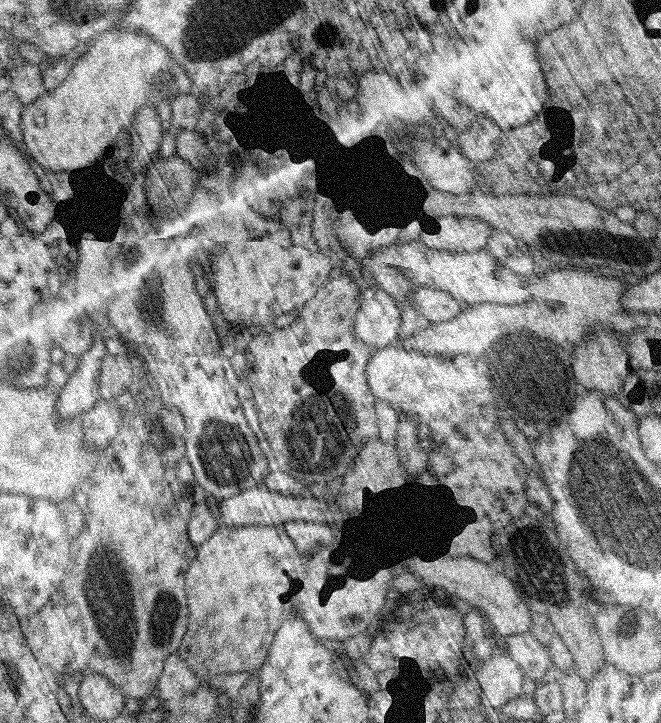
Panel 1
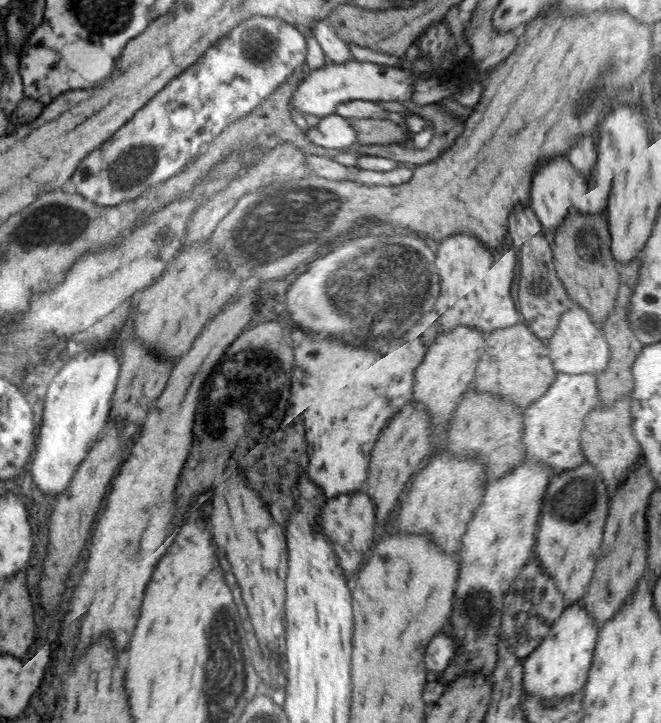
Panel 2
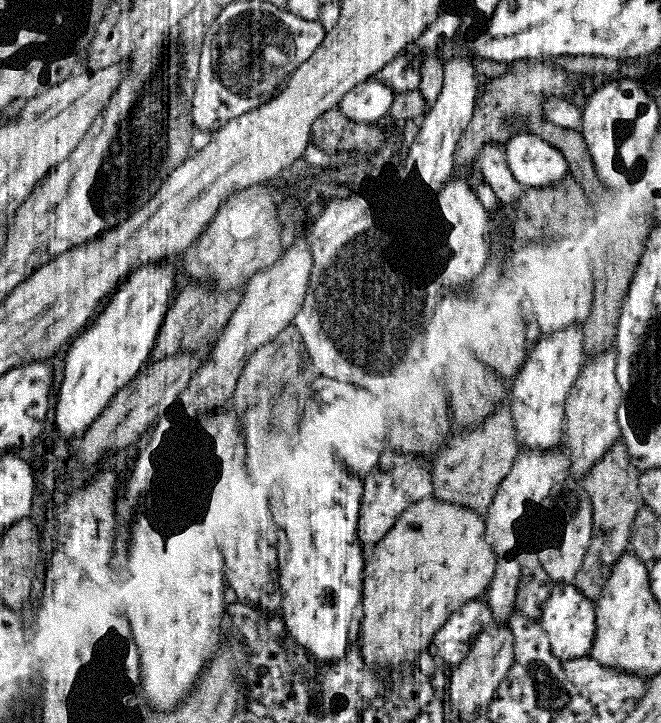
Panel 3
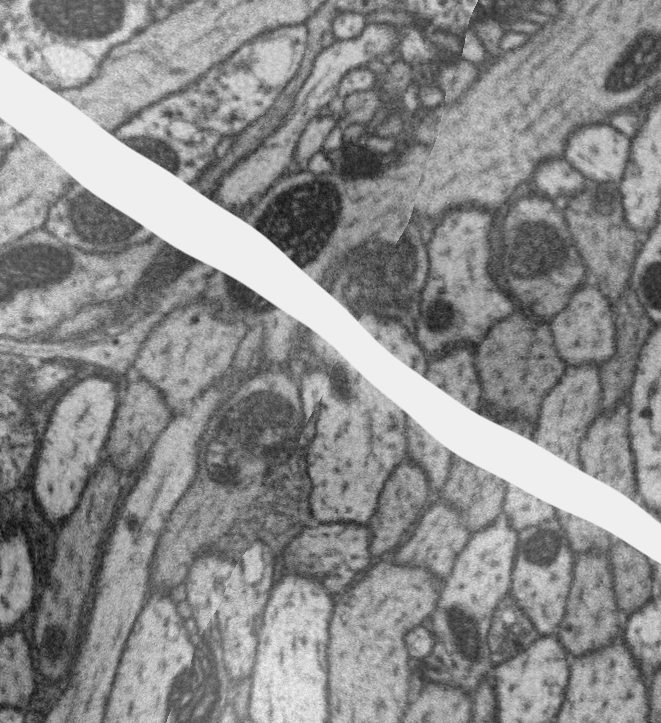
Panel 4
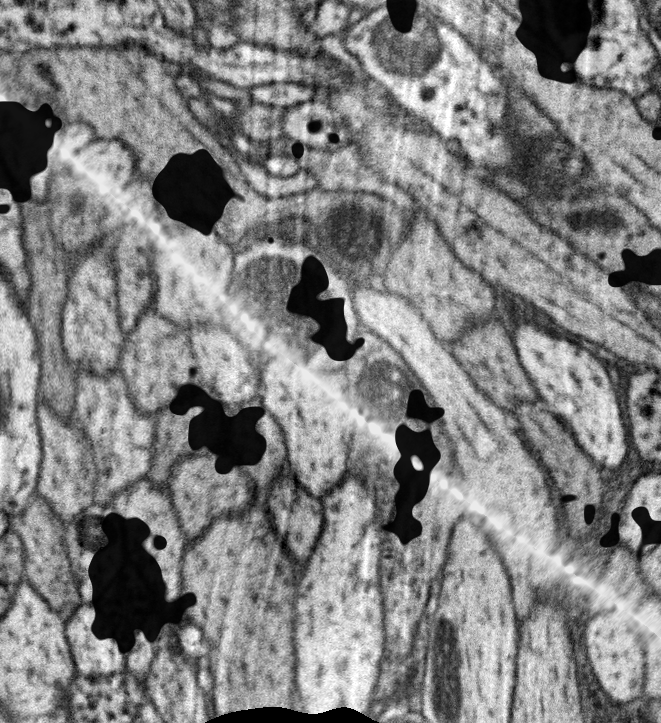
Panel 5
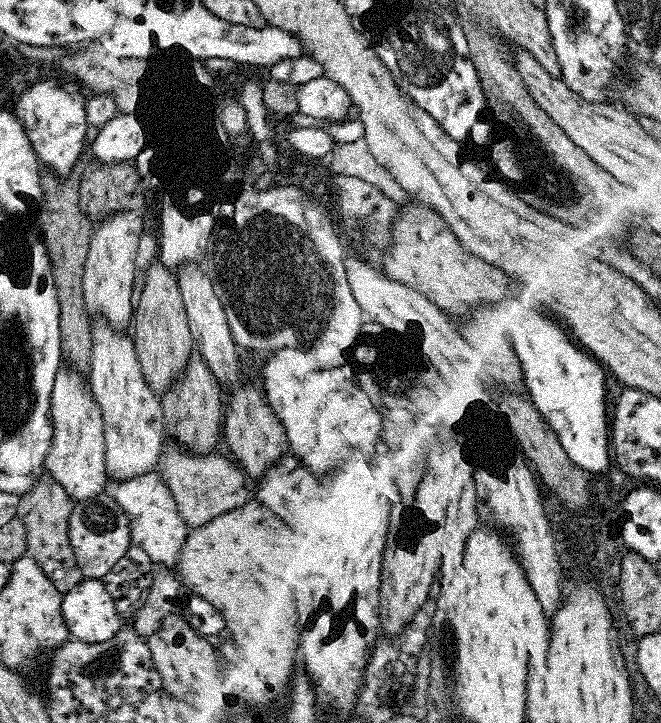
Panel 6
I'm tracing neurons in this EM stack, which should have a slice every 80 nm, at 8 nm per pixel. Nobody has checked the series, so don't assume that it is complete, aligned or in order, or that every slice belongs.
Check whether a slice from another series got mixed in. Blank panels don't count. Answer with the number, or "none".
1

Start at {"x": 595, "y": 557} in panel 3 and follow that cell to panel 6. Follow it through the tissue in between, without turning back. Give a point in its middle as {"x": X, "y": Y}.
{"x": 44, "y": 508}

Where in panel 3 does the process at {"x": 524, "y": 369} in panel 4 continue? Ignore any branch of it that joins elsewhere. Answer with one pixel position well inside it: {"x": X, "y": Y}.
{"x": 498, "y": 336}

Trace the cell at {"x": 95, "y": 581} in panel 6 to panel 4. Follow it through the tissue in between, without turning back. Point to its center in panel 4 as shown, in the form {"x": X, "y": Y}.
{"x": 532, "y": 687}

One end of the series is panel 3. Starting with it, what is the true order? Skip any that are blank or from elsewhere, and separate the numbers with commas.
3, 6, 5, 2, 4

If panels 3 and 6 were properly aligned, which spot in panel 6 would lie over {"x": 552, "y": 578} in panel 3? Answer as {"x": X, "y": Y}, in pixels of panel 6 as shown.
{"x": 105, "y": 568}

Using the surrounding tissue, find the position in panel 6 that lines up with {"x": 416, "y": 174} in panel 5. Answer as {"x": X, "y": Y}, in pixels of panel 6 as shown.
{"x": 429, "y": 183}

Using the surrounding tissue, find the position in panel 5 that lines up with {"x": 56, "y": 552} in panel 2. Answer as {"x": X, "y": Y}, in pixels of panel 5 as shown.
{"x": 588, "y": 540}

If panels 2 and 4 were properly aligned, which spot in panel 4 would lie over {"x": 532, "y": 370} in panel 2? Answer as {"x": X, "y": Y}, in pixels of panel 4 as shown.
{"x": 537, "y": 356}

